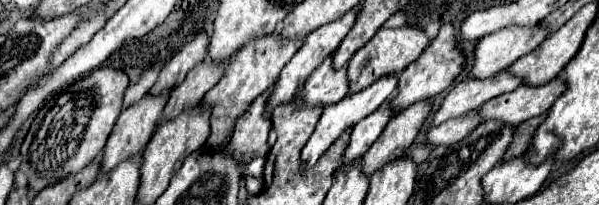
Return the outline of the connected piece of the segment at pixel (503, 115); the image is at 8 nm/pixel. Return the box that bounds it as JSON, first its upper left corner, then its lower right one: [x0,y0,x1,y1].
[481,77,565,125]

